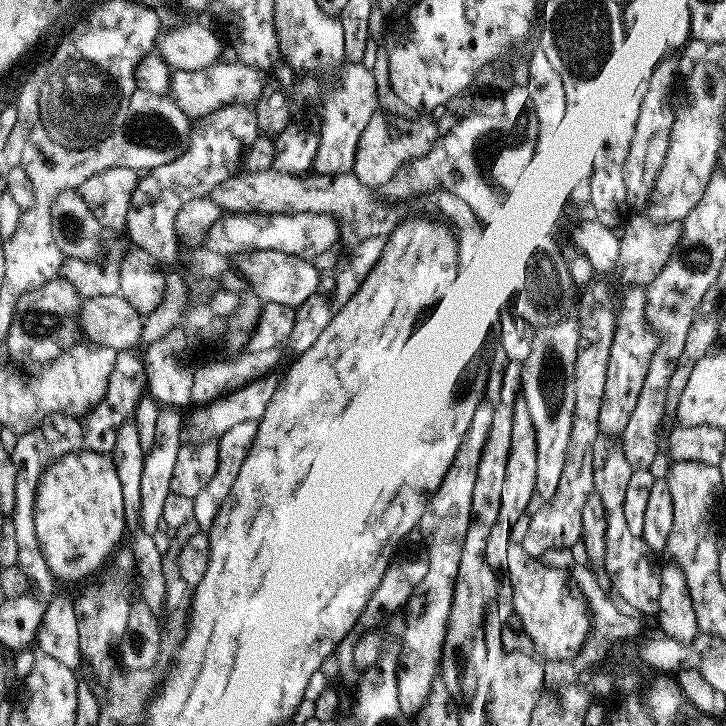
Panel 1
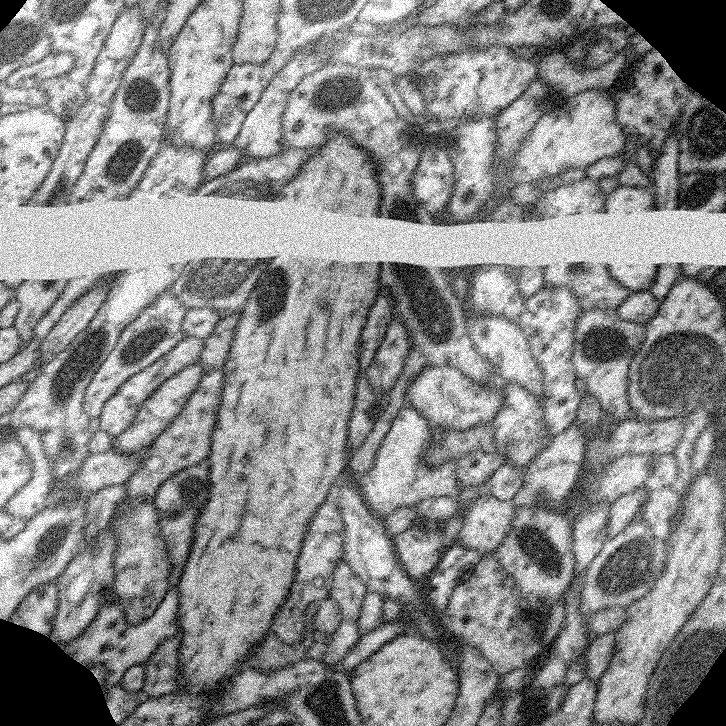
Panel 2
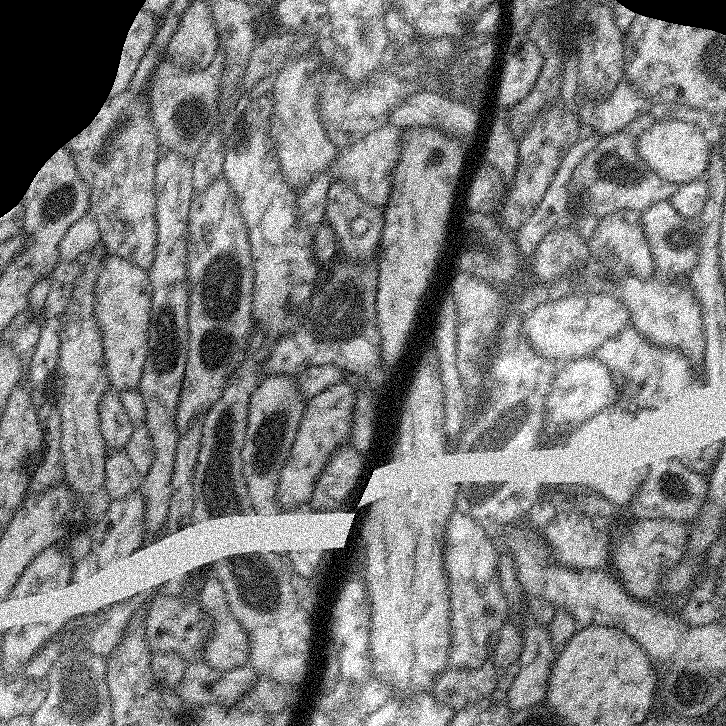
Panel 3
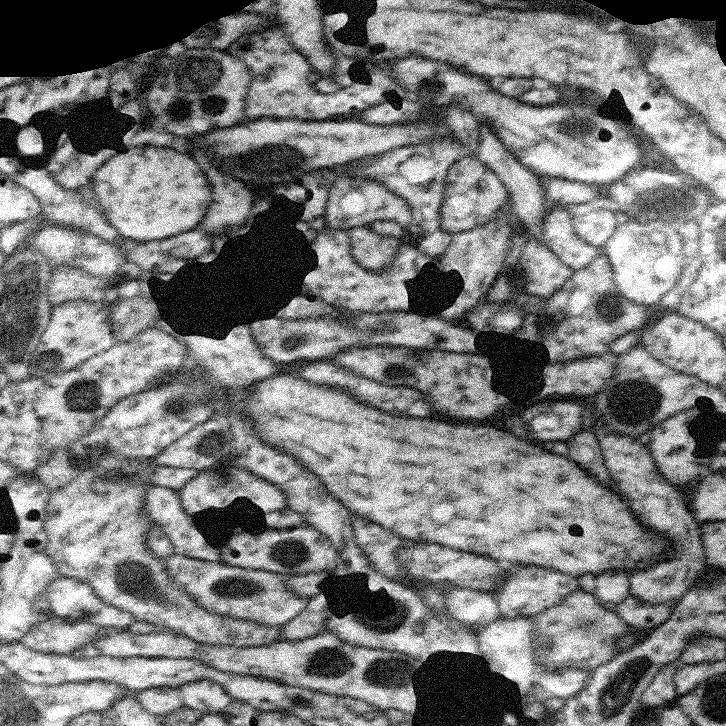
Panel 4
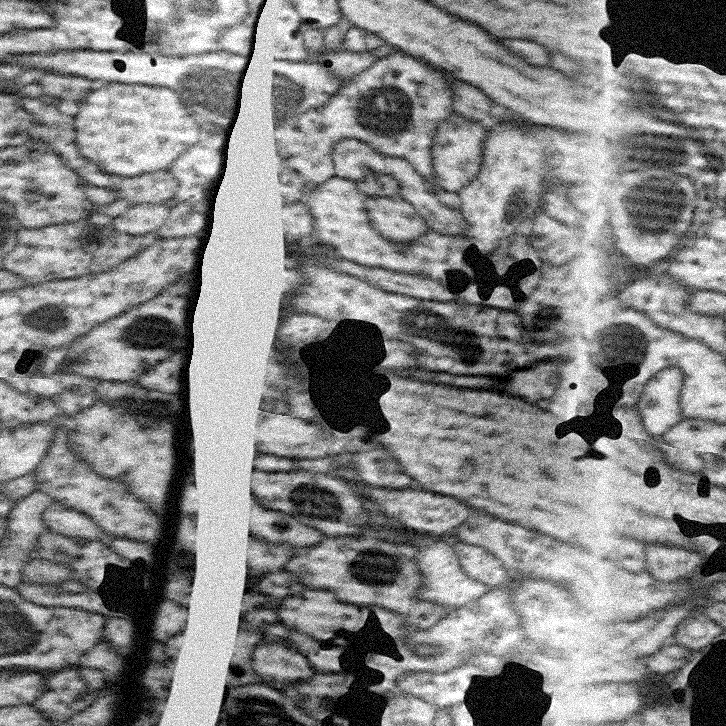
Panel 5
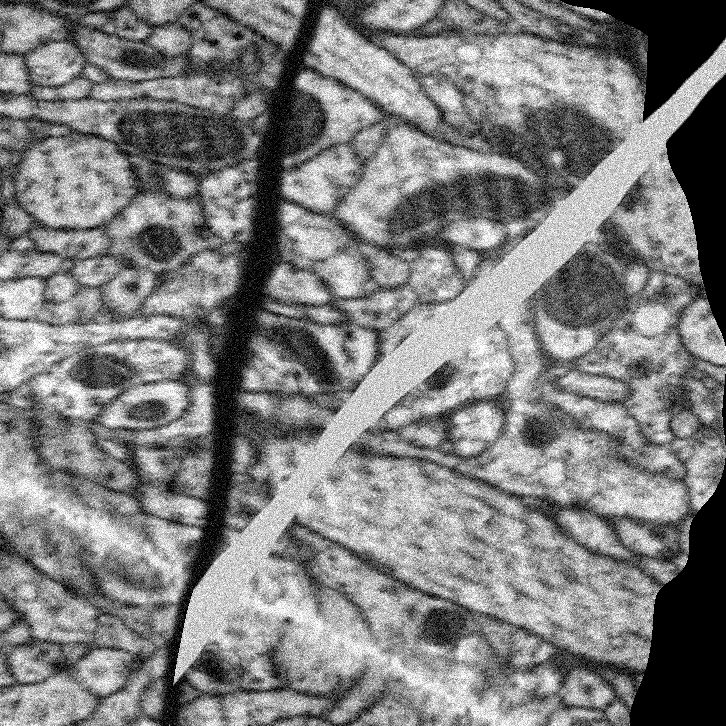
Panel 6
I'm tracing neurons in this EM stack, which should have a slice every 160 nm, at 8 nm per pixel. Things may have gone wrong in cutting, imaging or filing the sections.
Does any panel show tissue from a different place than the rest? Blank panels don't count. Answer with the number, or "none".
none

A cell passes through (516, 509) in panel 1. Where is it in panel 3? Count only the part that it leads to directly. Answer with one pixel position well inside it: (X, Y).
(324, 424)

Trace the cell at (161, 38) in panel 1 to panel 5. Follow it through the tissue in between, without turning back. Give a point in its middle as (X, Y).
(652, 210)

